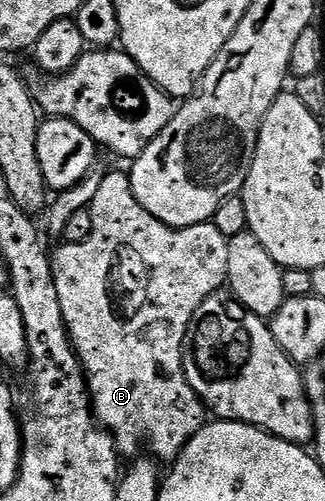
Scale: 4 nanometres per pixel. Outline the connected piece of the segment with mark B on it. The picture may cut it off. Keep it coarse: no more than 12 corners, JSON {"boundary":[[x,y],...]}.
{"boundary":[[104,175],[52,256],[98,423],[181,457],[186,377],[230,275],[213,222],[173,228]]}

